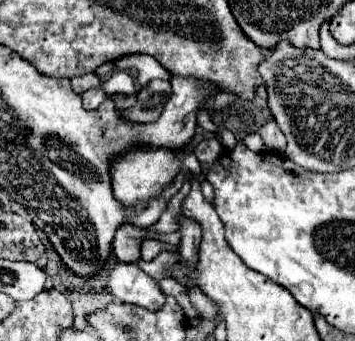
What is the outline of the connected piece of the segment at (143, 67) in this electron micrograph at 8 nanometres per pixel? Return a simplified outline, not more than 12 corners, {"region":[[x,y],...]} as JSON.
{"region":[[125,55],[117,71],[139,71],[141,85],[151,79],[171,79],[151,55]]}

